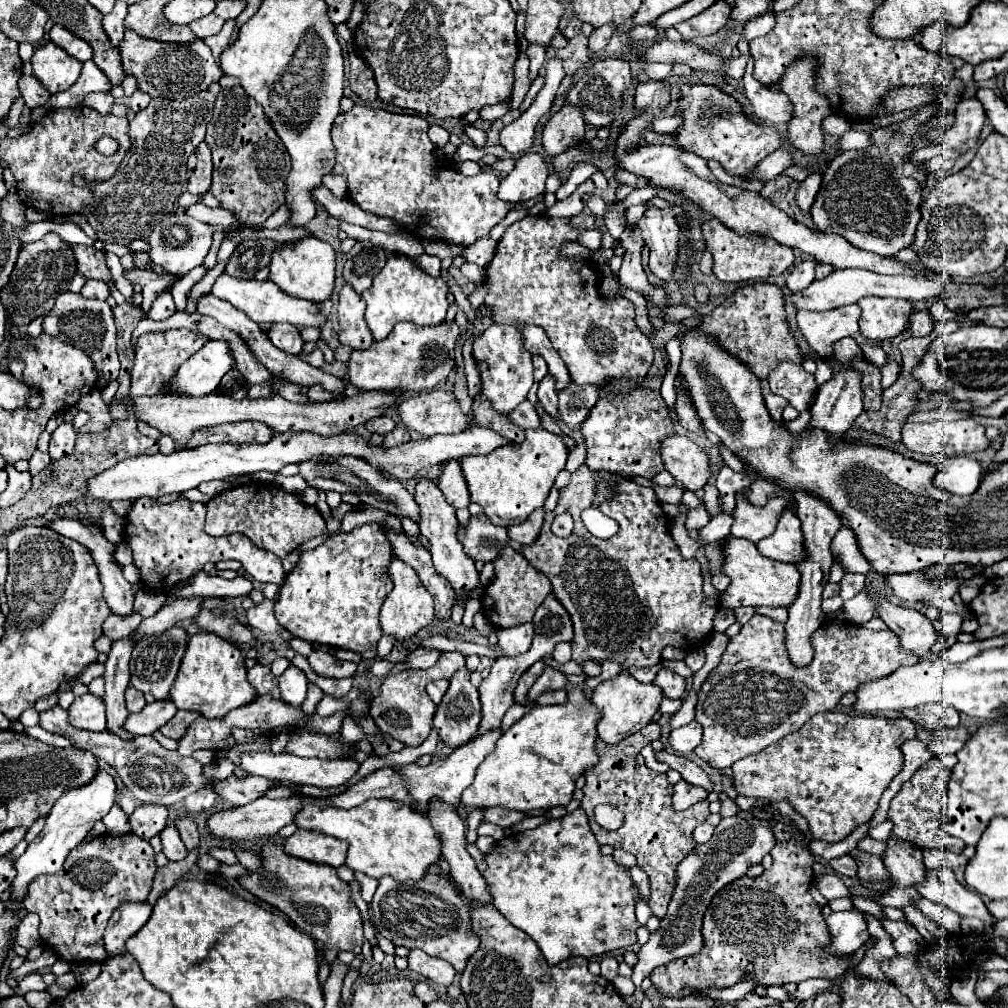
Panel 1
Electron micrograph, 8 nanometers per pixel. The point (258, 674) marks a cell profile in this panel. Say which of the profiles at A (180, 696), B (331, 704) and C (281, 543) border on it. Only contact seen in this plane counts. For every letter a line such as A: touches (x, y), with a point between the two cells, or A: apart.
A: touches (251, 683)
B: apart
C: apart

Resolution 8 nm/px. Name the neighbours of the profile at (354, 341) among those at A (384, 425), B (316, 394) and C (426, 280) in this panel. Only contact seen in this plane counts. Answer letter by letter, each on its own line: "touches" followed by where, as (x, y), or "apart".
A: apart
B: apart
C: touches (364, 317)

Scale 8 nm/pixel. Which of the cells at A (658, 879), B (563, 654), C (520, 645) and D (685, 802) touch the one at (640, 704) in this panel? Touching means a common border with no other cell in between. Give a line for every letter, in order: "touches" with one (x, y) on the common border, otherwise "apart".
A: touches (623, 738)
B: apart
C: apart
D: apart

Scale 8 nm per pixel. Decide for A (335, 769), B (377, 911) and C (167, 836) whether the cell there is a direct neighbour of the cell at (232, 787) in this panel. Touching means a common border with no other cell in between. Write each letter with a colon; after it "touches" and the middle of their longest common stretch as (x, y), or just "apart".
A: touches (261, 776)
B: apart
C: apart

